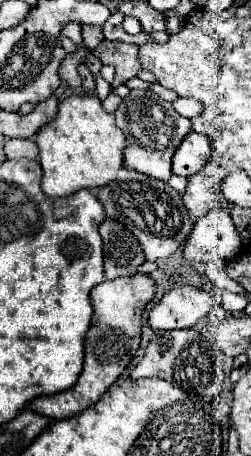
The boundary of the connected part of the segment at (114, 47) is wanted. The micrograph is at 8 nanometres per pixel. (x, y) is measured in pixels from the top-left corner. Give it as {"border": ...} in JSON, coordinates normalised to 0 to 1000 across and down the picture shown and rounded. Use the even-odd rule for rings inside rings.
{"border":[[[414,86],[359,116],[382,121],[406,134],[406,143],[462,147],[462,164],[454,164],[454,182],[446,182],[446,195],[462,195],[470,186],[494,186],[510,173],[542,169],[566,156],[566,138],[550,129],[550,107],[558,103],[534,94],[478,94],[478,90]]]}

